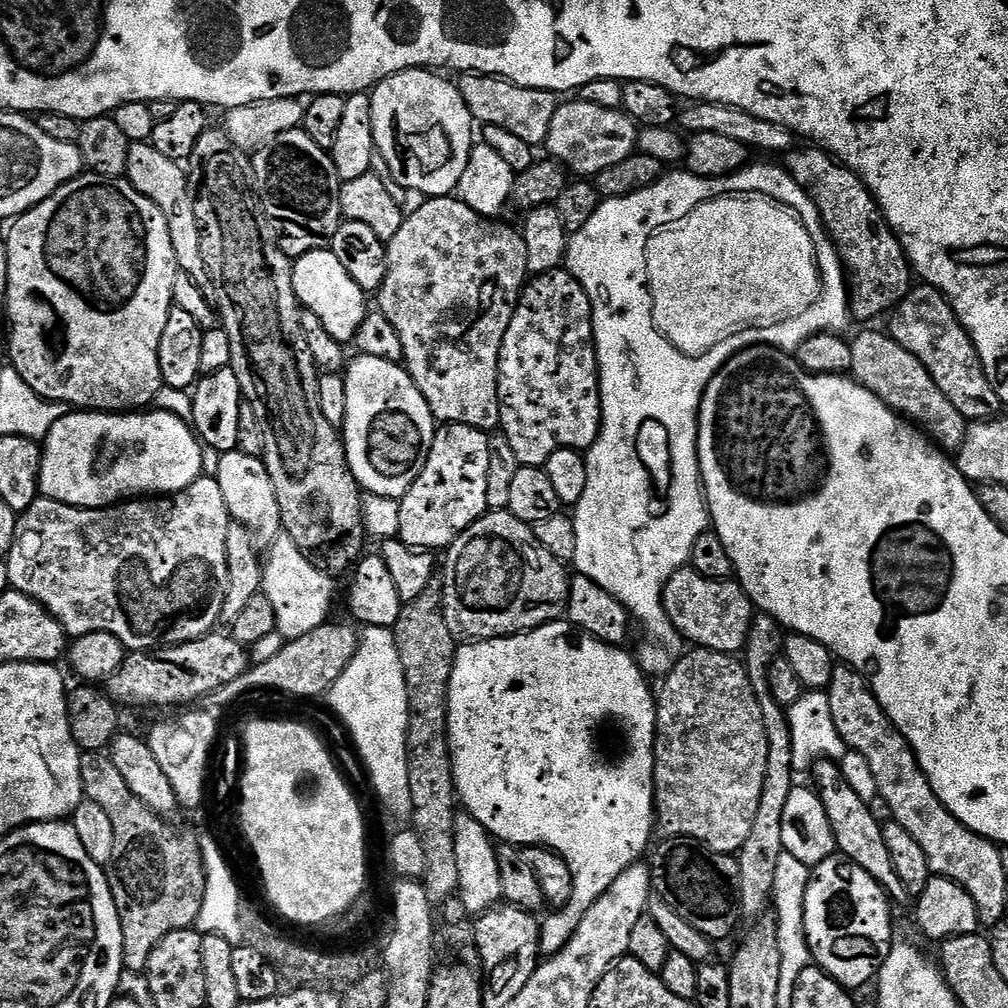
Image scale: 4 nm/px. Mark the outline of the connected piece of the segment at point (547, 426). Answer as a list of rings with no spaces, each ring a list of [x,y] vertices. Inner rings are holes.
[[[563,267],[550,270],[541,276],[532,276],[524,285],[513,318],[510,320],[509,329],[506,330],[505,340],[502,342],[497,378],[500,428],[504,437],[510,442],[510,447],[514,449],[514,454],[520,460],[521,465],[539,468],[548,461],[550,454],[554,454],[554,450],[559,448],[587,450],[598,438],[600,433],[600,367],[596,365],[596,342],[592,339],[592,303],[584,287]]]

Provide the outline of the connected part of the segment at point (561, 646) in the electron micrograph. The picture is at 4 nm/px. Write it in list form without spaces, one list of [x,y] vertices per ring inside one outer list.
[[[561,618],[534,628],[531,632],[519,632],[516,636],[503,636],[493,640],[464,642],[456,649],[452,677],[448,687],[448,745],[452,751],[452,773],[456,783],[456,795],[463,811],[481,824],[489,837],[513,846],[550,848],[568,861],[572,875],[572,897],[567,905],[561,907],[553,916],[540,920],[541,957],[557,956],[570,942],[578,930],[582,918],[614,886],[614,878],[637,863],[644,851],[649,851],[653,843],[656,822],[656,791],[654,790],[654,758],[656,757],[656,696],[651,688],[649,677],[639,666],[637,657],[623,647],[604,644],[588,636]]]

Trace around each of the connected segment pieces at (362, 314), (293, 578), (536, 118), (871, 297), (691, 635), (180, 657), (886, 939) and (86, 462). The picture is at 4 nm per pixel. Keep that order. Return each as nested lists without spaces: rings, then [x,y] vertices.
[[[319,248],[304,256],[295,257],[292,266],[292,281],[296,299],[307,311],[318,314],[318,322],[326,326],[326,334],[332,335],[337,342],[348,346],[355,341],[362,322],[368,317],[369,297],[360,289],[358,282],[346,274],[346,269],[330,250]]]
[[[282,532],[269,545],[264,564],[263,595],[273,603],[277,633],[285,641],[297,640],[318,626],[327,623],[334,596],[335,581],[329,574],[318,570],[305,557],[294,540]]]
[[[464,74],[459,77],[458,87],[473,121],[481,125],[502,126],[510,134],[522,138],[522,142],[533,146],[543,145],[550,134],[550,124],[558,107],[557,93],[547,92],[541,88],[519,88],[508,80],[498,76],[481,76]]]
[[[804,146],[808,148],[797,147],[795,150],[787,153],[783,157],[782,164],[783,167],[788,169],[789,176],[794,177],[797,182],[804,187],[808,192],[809,198],[812,199],[814,206],[820,211],[820,223],[822,225],[823,231],[826,233],[827,239],[831,240],[836,246],[836,254],[841,264],[844,265],[845,273],[847,273],[846,280],[850,285],[850,312],[857,316],[860,320],[872,320],[875,316],[880,316],[885,312],[885,314],[891,313],[895,309],[896,305],[908,295],[910,289],[914,284],[914,272],[908,263],[908,255],[904,252],[904,247],[898,242],[896,235],[892,233],[892,228],[888,225],[888,221],[885,220],[883,212],[880,211],[880,207],[876,204],[876,199],[872,197],[871,192],[868,191],[867,186],[864,181],[856,175],[855,172],[850,168],[844,167],[839,160],[833,158],[829,153],[821,150],[816,146]]]
[[[691,566],[682,567],[673,574],[670,582],[666,582],[664,587],[664,609],[670,618],[670,622],[685,641],[693,640],[691,642],[693,645],[709,648],[715,652],[743,653],[744,644],[748,641],[748,635],[752,629],[754,605],[750,597],[745,594],[744,587],[735,579],[711,580],[695,572]]]
[[[213,630],[208,635],[198,638],[197,640],[191,640],[185,644],[179,644],[173,648],[153,648],[151,652],[133,652],[129,651],[124,657],[122,666],[116,671],[108,681],[106,681],[106,691],[113,700],[116,701],[117,705],[125,706],[129,704],[132,708],[172,708],[175,704],[188,704],[184,706],[192,706],[195,700],[200,700],[203,696],[219,693],[221,688],[225,688],[230,682],[234,682],[234,678],[238,678],[244,672],[248,671],[250,667],[250,659],[248,660],[249,649],[245,645],[239,644],[231,634],[225,634],[224,636],[220,633],[220,630]]]
[[[834,854],[811,869],[812,881],[808,883],[804,899],[804,933],[808,939],[808,948],[812,951],[812,960],[832,976],[843,988],[857,990],[863,984],[877,979],[880,967],[890,954],[894,937],[892,937],[892,908],[890,897],[882,885],[862,866],[853,860]]]
[[[72,410],[69,411],[68,415],[54,422],[54,426],[42,441],[44,457],[40,467],[40,490],[47,499],[57,500],[63,504],[72,504],[76,508],[107,508],[133,498],[155,498],[173,492],[181,492],[186,490],[186,486],[190,486],[203,473],[204,463],[202,462],[200,445],[201,441],[190,427],[189,421],[178,418],[169,412],[140,410],[135,414],[113,414],[110,412],[93,412],[91,410]]]

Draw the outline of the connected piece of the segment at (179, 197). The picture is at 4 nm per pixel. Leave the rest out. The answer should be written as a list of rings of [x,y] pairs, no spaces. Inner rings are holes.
[[[150,142],[132,144],[129,150],[126,179],[134,186],[134,190],[138,190],[138,194],[150,198],[150,202],[154,202],[158,210],[162,210],[170,230],[179,271],[186,273],[205,294],[208,294],[212,292],[212,281],[204,268],[202,246],[198,234],[198,218],[194,218],[192,189],[188,186],[188,172],[180,168],[183,168],[181,161],[164,157],[159,150],[154,150]]]

